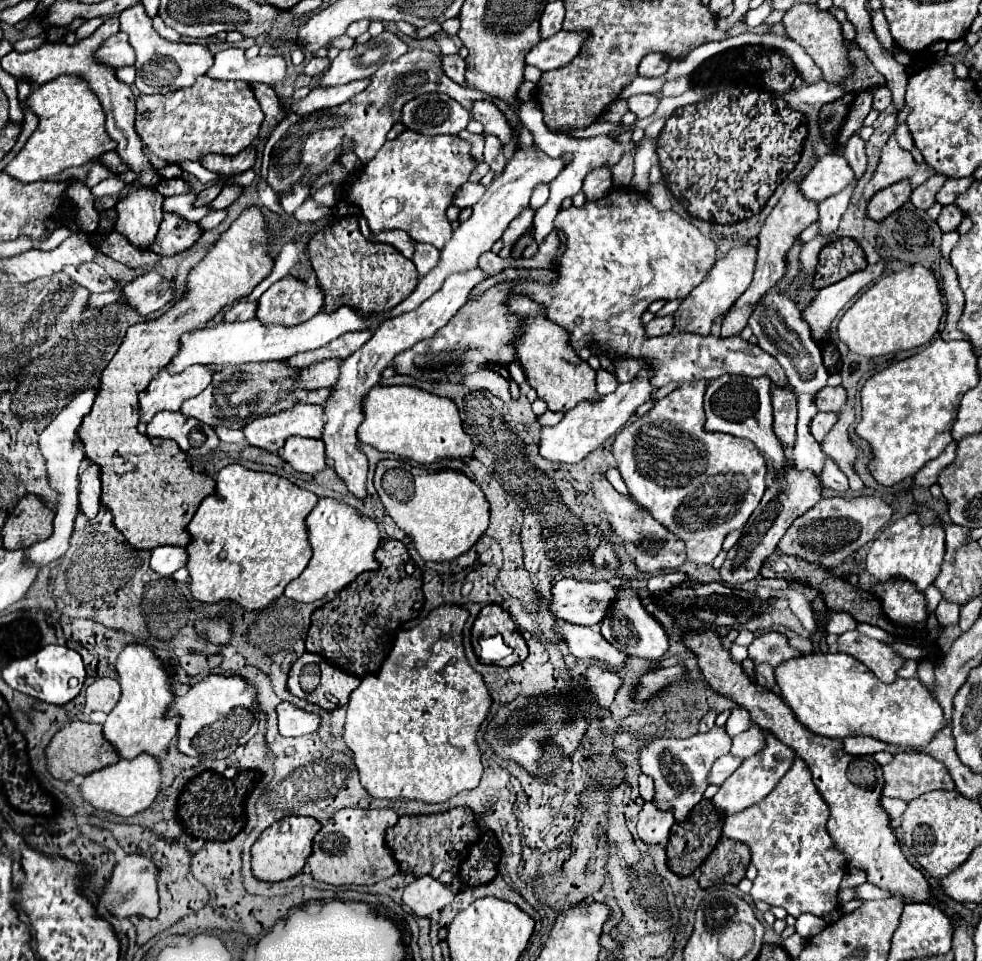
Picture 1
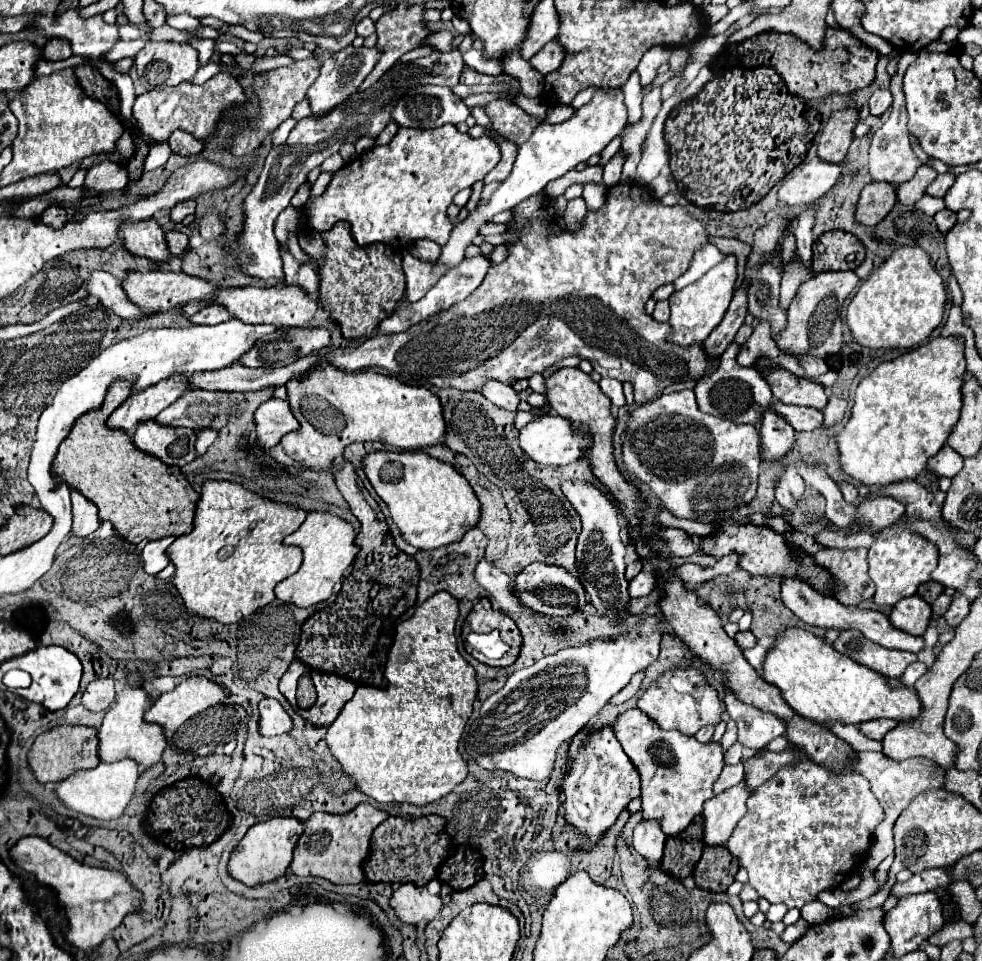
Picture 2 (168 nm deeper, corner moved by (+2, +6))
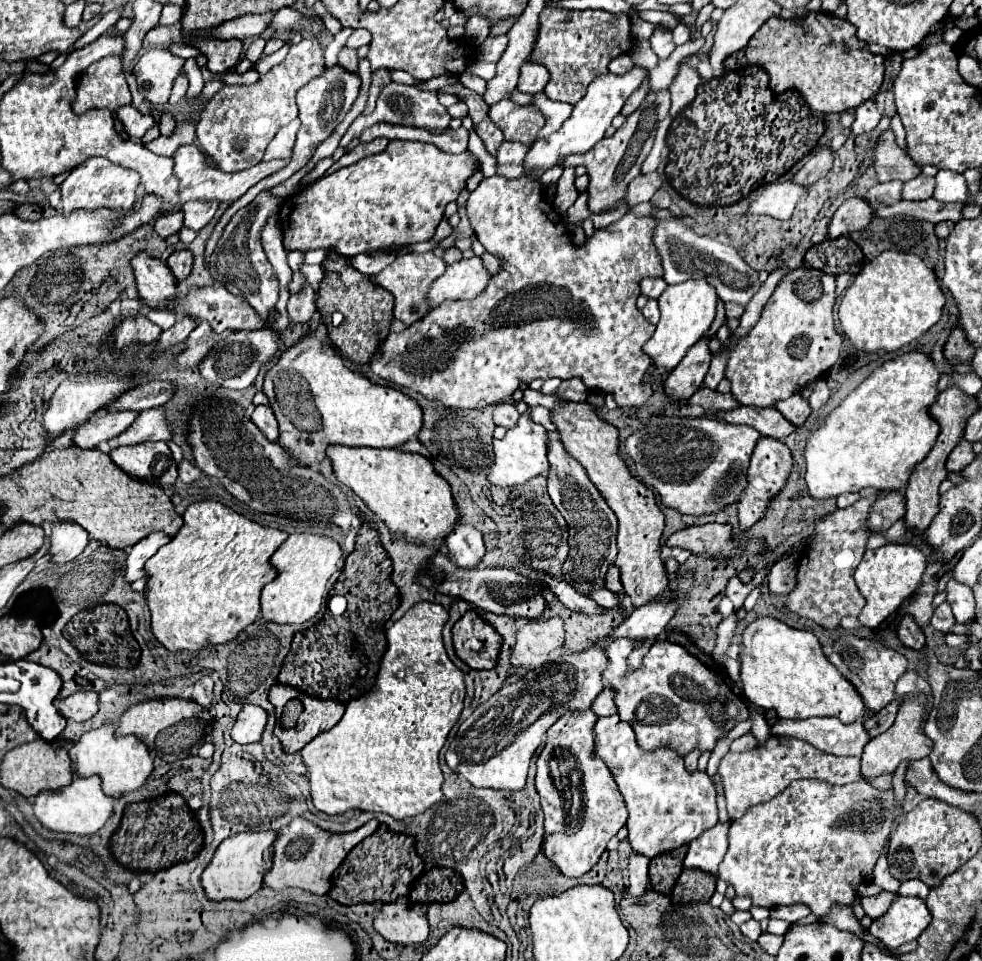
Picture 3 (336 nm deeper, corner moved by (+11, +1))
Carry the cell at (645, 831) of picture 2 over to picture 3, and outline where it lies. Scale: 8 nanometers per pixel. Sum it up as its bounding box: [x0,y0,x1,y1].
[628,853,650,897]

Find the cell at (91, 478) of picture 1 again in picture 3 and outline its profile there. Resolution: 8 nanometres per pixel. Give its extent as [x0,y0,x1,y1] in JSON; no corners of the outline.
[48,521,88,565]

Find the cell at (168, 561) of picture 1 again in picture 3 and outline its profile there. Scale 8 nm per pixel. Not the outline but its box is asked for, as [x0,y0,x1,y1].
[124,533,170,583]

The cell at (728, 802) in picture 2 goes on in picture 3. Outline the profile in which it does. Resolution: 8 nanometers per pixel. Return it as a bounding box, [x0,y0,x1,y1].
[684,823,728,875]

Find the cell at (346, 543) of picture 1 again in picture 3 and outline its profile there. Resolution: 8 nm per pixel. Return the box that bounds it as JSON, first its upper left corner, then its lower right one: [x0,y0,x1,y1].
[260,533,342,625]

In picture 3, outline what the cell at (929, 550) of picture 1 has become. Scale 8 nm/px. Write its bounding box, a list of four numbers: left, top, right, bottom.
[854,543,926,627]

